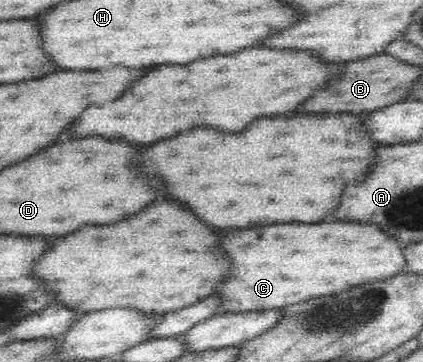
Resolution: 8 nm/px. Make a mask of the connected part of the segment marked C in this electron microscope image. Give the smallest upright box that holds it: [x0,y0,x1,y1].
[212,223,404,313]

